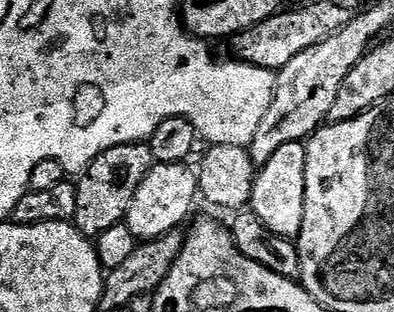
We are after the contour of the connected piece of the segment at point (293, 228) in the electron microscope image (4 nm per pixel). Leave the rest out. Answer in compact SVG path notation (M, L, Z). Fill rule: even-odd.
M304 142L282 144L282 148L278 148L278 152L274 152L274 156L270 156L270 160L266 160L266 164L259 167L253 184L250 210L258 216L258 220L262 220L262 224L266 224L266 228L270 228L270 232L283 238L299 239L302 222L306 216L306 145Z

